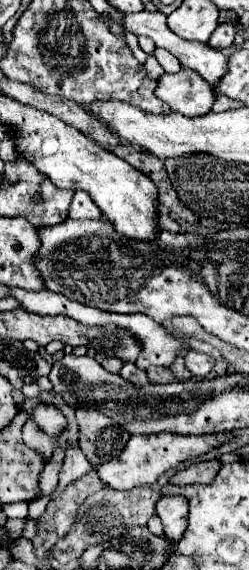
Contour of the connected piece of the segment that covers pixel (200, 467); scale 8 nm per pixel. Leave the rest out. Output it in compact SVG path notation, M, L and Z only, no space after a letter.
M202 460L202 462L194 462L192 466L176 472L170 479L174 485L188 486L188 484L208 484L214 480L214 476L220 470L220 462L218 460Z

